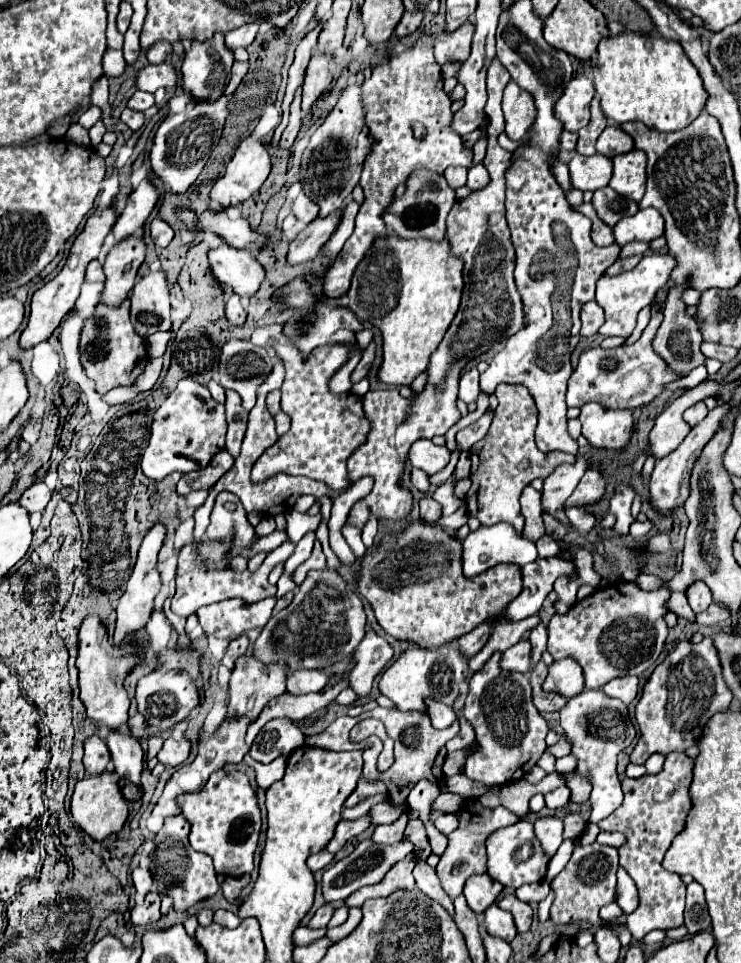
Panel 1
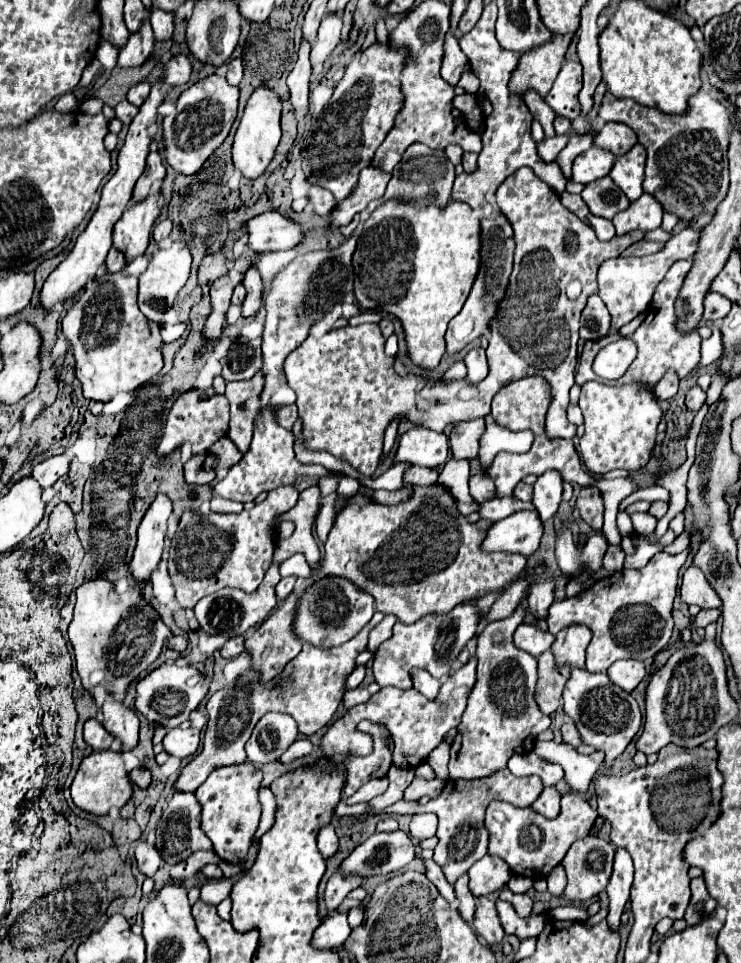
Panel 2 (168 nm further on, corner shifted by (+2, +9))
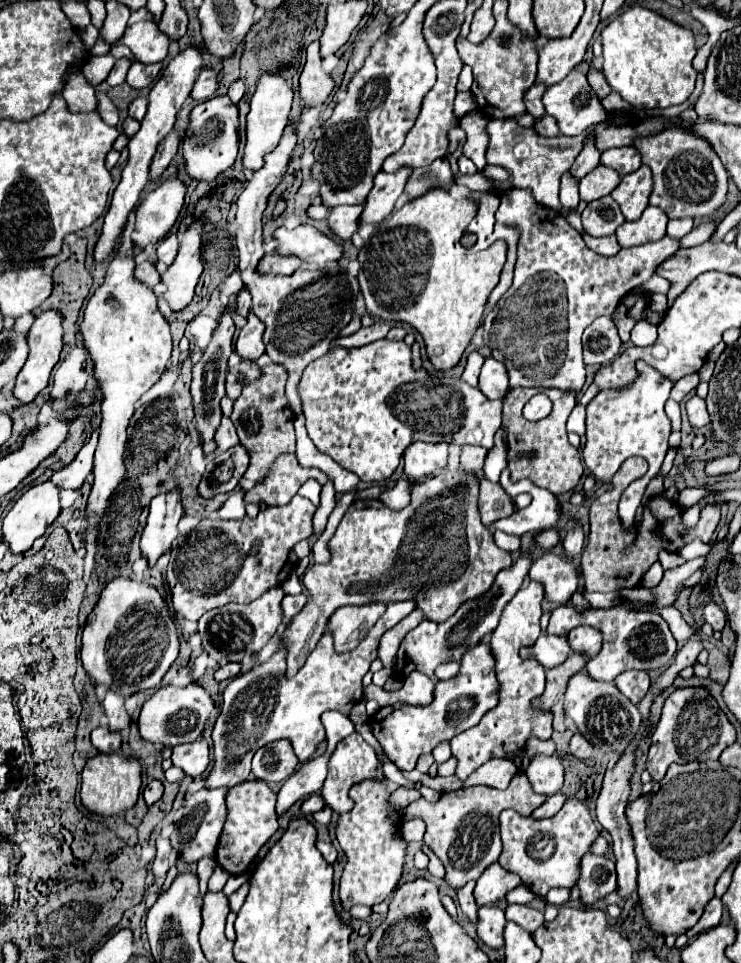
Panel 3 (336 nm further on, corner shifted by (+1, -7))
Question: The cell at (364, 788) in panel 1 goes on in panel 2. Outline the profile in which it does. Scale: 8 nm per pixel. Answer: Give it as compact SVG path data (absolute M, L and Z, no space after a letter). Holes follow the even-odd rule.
M362 720L358 724L360 732L368 732L374 736L374 750L370 756L346 756L344 764L348 768L348 778L344 786L344 794L352 796L362 784L372 778L384 778L392 766L392 750L388 746L390 732L384 724Z

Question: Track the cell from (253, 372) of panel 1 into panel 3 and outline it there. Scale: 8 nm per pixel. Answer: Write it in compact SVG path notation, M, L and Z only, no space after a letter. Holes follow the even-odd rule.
M241 362L233 368L229 368L227 372L227 396L237 400L237 396L241 396L241 390L253 382L259 376L259 366L251 364L251 362Z

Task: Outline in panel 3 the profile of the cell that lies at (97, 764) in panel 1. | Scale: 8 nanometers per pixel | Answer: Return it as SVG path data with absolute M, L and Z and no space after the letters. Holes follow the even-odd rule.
M99 726L91 732L91 742L99 752L117 752L121 750L121 734L119 732L111 732L107 726Z

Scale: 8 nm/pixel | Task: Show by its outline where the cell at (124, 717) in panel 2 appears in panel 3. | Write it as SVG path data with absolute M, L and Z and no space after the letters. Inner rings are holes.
M113 578L101 592L97 608L87 618L81 646L83 668L89 672L93 684L103 684L109 690L115 690L107 690L103 700L111 730L119 730L123 736L127 736L131 720L123 706L123 696L127 698L139 690L159 686L163 676L175 662L177 654L177 626L159 590L147 582L137 582L131 578ZM145 604L157 604L157 608L145 608Z

